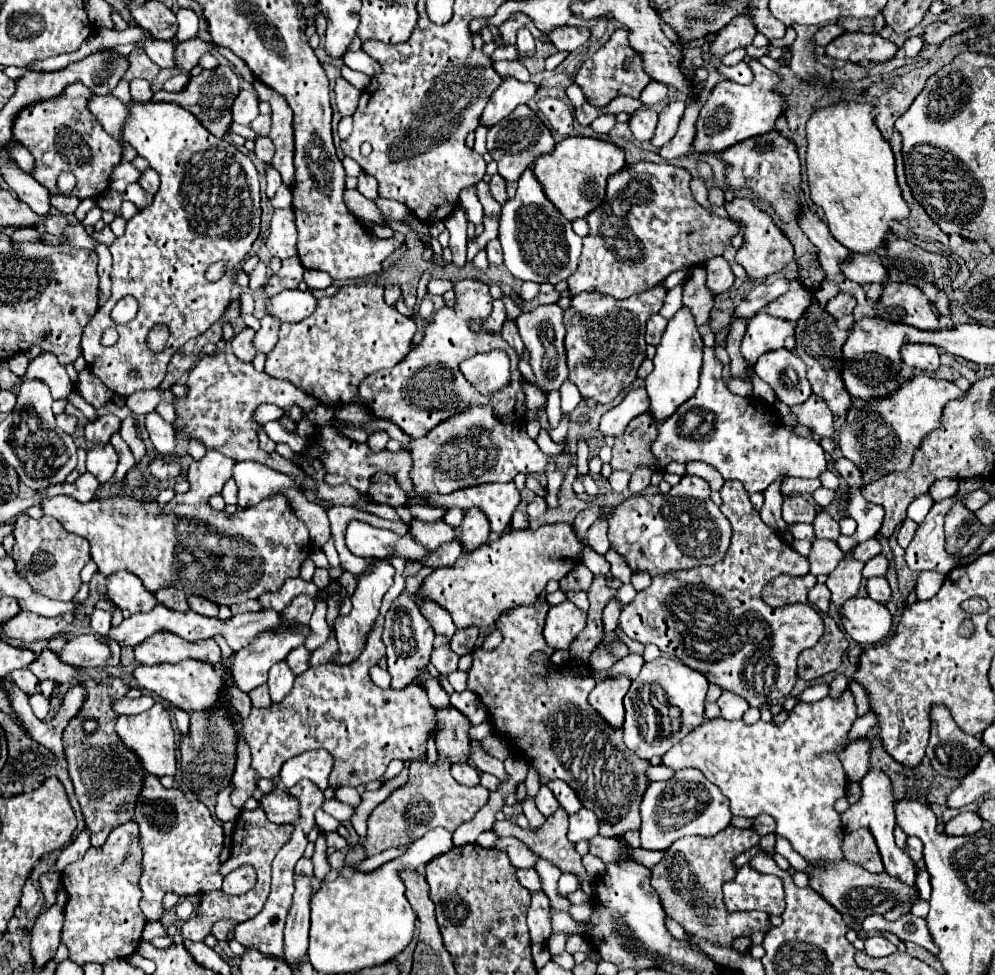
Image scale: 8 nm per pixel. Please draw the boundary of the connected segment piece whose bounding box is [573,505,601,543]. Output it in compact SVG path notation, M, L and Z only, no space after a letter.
M593 505L593 507L581 511L581 513L575 517L575 521L573 521L573 529L575 529L575 537L577 537L581 543L585 543L587 529L597 521L597 515L601 513L599 509L601 509L601 507L595 507L595 505Z

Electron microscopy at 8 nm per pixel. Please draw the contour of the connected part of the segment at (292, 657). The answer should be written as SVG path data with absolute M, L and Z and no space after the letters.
M297 647L285 657L285 661L287 661L287 665L291 667L291 671L295 675L301 675L301 673L305 673L309 669L309 665L307 665L309 657L311 657L311 653L305 647Z

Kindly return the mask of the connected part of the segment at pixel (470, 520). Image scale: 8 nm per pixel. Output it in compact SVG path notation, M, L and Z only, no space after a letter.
M477 507L465 511L465 519L459 529L459 541L463 543L463 549L469 553L479 545L483 545L487 537L489 537L489 521L485 519L485 515L481 515Z

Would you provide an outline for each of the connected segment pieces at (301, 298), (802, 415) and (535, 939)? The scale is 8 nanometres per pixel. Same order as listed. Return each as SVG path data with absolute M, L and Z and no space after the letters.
M281 291L273 299L269 299L265 313L273 315L281 323L299 323L301 319L309 317L317 305L317 299L311 291Z
M811 395L805 403L790 409L800 424L809 427L819 437L833 437L833 413L825 407L823 399L817 399L817 395Z
M531 893L531 905L527 911L527 925L529 925L529 937L531 943L545 943L549 939L549 901L547 897L539 893Z

